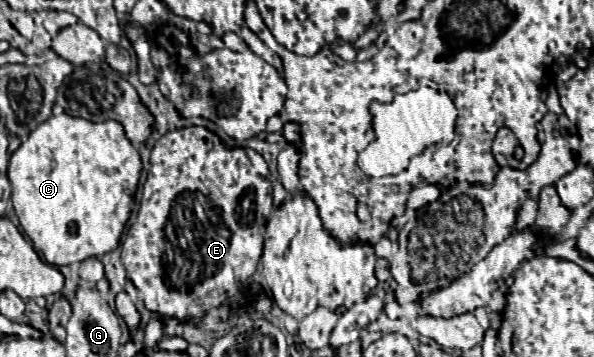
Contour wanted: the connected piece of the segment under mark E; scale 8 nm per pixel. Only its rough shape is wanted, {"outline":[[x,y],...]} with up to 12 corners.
{"outline":[[205,127],[155,141],[121,249],[151,313],[255,273],[269,165]]}

